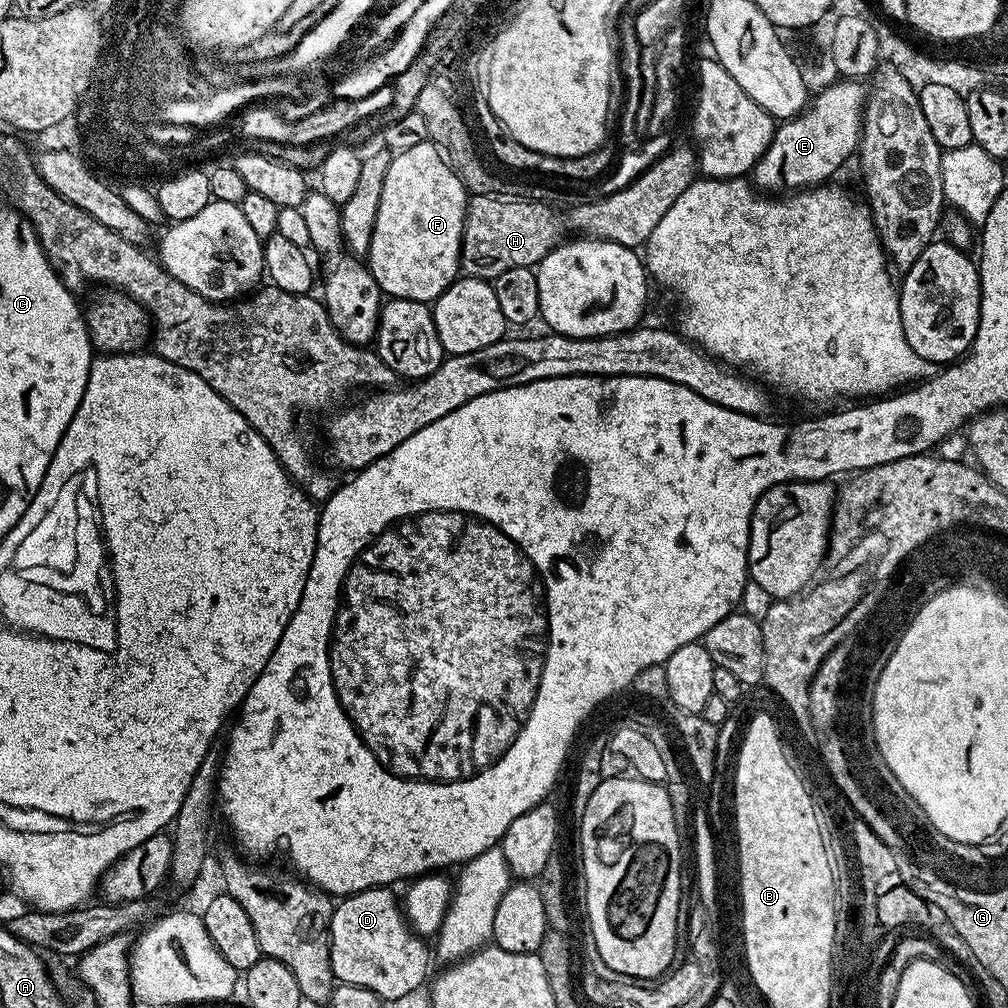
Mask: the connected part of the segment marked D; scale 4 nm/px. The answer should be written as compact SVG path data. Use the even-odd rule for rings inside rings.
M385 886L382 888L367 888L361 892L356 892L353 896L343 897L332 909L332 925L330 926L330 938L332 939L332 945L330 946L330 962L332 963L332 969L336 975L337 981L341 984L353 984L354 986L366 986L370 990L374 990L374 994L378 994L381 1001L388 1002L388 1000L400 1000L403 996L408 996L424 979L427 981L428 976L428 954L430 958L430 948L428 948L423 939L417 936L412 931L412 925L408 923L408 918L404 914L404 910L401 901L398 896L395 896L391 887Z

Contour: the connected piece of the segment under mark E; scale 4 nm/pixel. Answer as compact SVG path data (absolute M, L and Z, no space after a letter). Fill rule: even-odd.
M860 82L840 83L844 84L832 84L829 88L822 89L817 96L815 93L800 115L783 121L773 131L770 146L750 173L757 189L768 194L780 194L785 190L820 186L831 181L828 179L851 156L853 159L860 143L866 88Z

